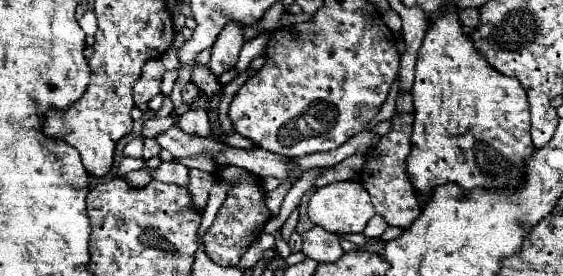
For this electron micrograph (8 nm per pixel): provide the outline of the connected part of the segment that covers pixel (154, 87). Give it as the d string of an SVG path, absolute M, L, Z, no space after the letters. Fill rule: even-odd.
M151 59L143 65L141 77L133 87L133 99L137 105L151 101L161 91L163 73L165 73L165 65L161 63L161 59Z

